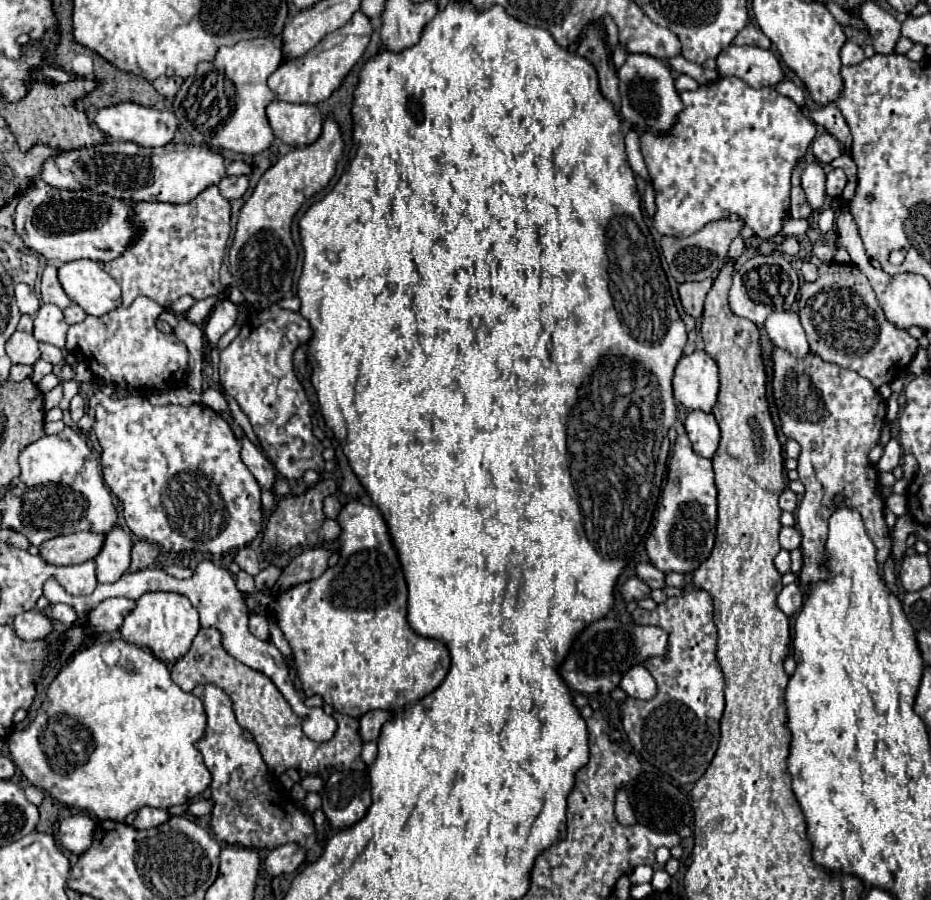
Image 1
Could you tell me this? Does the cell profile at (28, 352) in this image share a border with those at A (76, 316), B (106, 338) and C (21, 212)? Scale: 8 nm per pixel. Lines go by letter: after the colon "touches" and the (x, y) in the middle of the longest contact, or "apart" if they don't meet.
A: apart
B: apart
C: apart

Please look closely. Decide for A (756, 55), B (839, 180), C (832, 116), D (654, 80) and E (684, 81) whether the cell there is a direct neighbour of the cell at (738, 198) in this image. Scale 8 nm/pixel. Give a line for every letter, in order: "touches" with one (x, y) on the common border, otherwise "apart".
A: touches (746, 82)
B: apart
C: touches (812, 120)
D: touches (674, 120)
E: touches (689, 90)

